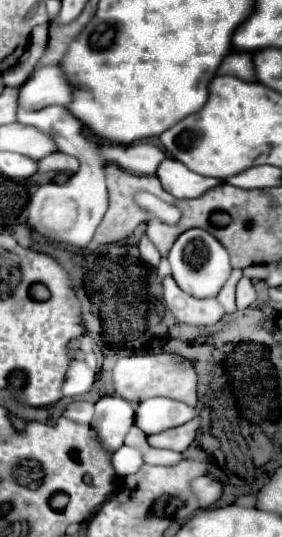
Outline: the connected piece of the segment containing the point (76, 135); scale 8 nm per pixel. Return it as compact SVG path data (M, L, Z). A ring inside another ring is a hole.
M44 108L36 112L26 112L18 110L18 122L34 126L46 134L50 134L60 152L72 154L80 162L80 170L64 184L58 184L56 190L48 190L48 186L40 186L28 204L28 224L36 232L44 234L46 238L52 238L62 244L72 244L72 246L88 246L92 240L98 224L102 222L102 216L108 209L108 191L106 187L106 158L102 156L102 146L90 138L84 136L82 124L70 116L70 110L66 108ZM64 110L64 112L56 112Z

